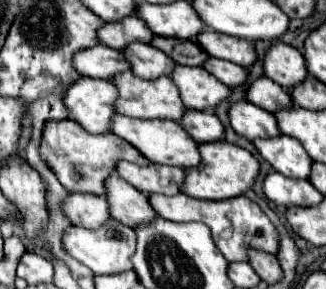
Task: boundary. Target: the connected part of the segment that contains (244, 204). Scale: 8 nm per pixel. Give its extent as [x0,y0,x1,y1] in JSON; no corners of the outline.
[149,193,277,261]

